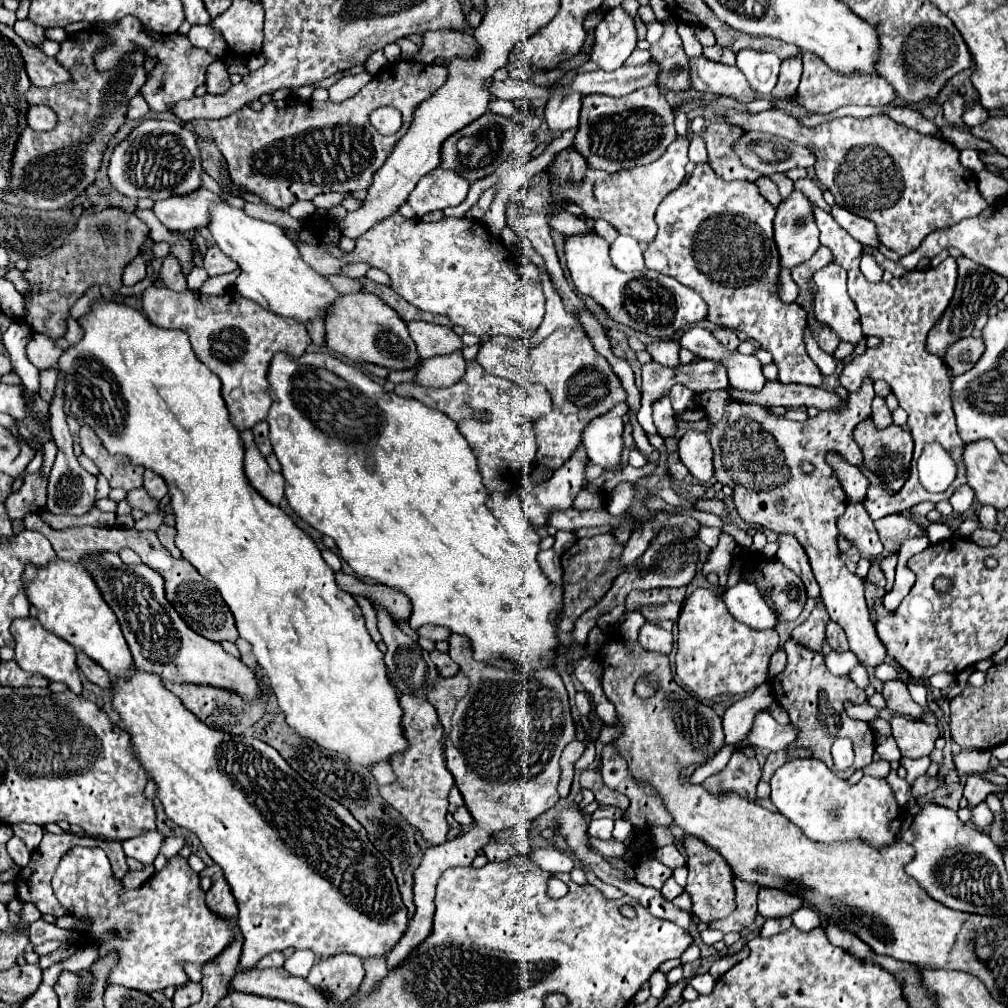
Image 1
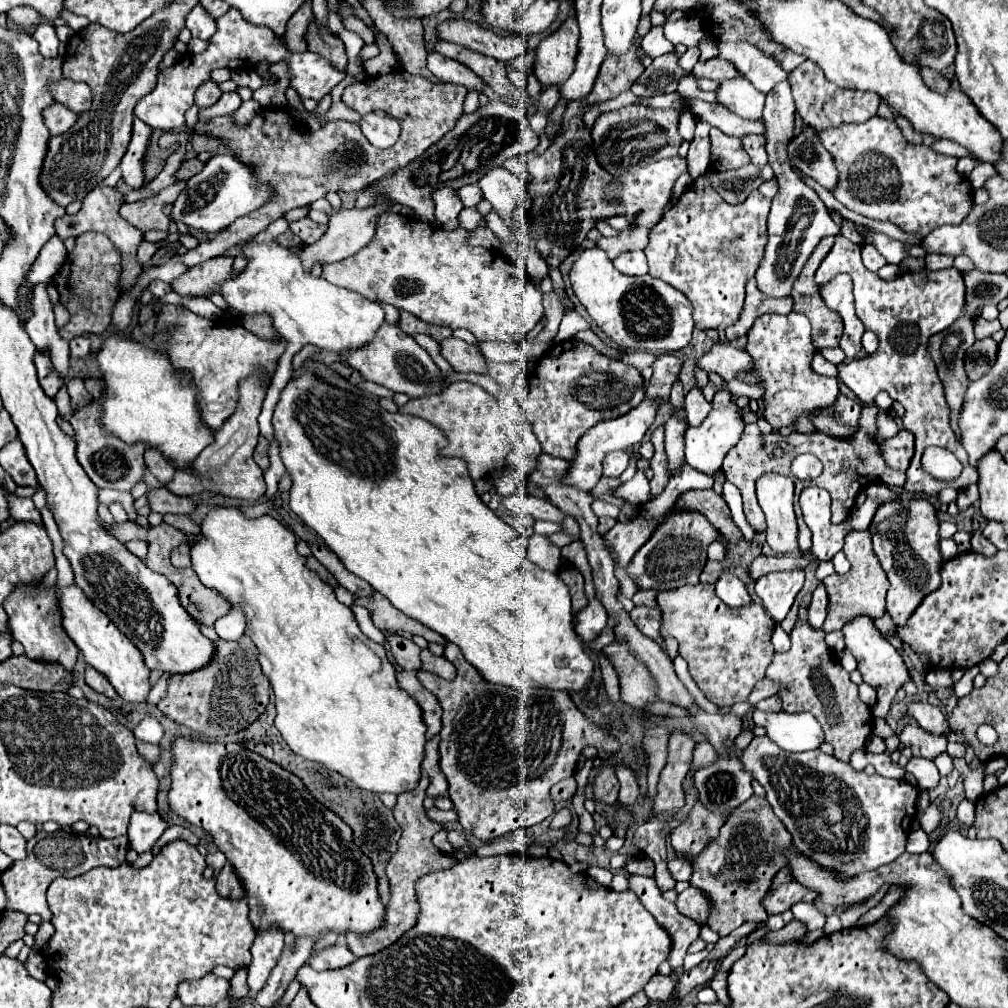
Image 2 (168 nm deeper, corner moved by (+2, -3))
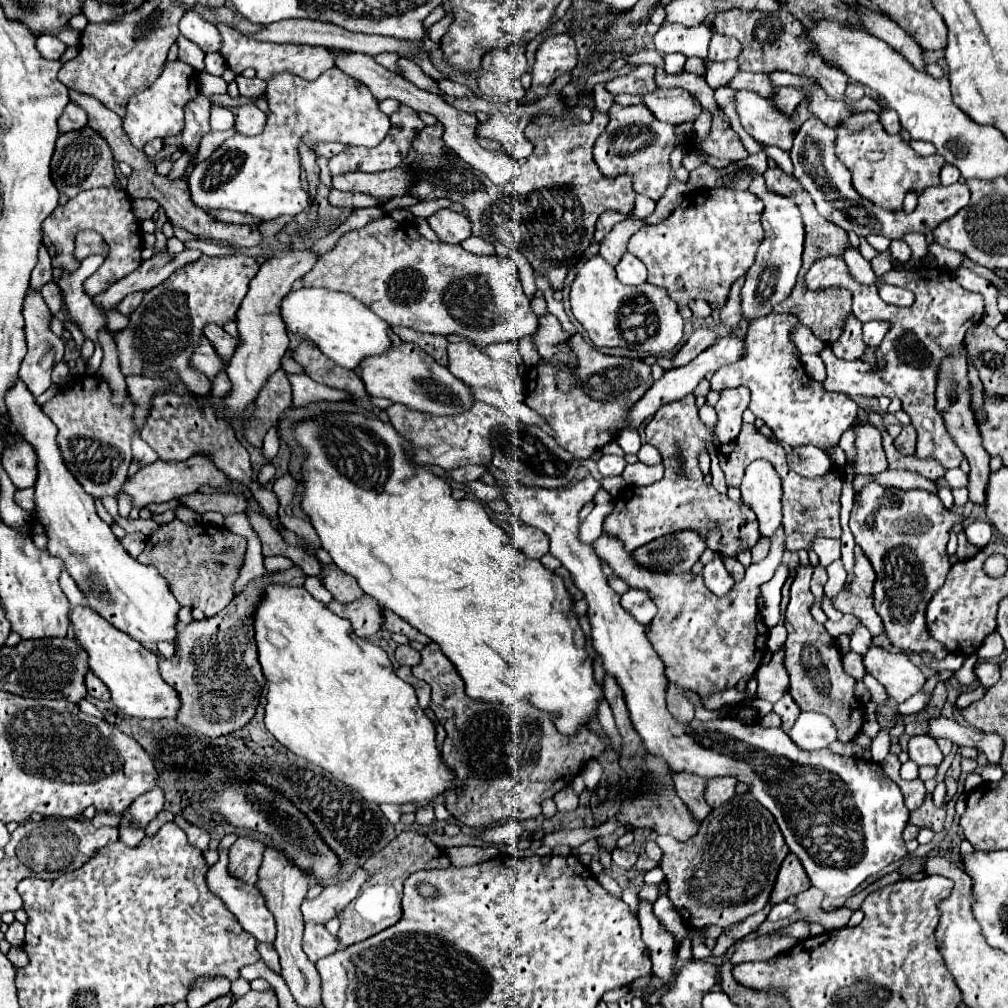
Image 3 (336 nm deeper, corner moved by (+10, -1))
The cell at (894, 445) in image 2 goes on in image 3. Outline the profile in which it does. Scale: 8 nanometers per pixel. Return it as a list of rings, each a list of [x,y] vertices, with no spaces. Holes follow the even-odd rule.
[[[902,426],[900,436],[894,440],[894,446],[900,454],[910,456],[916,450],[916,430],[912,426]]]

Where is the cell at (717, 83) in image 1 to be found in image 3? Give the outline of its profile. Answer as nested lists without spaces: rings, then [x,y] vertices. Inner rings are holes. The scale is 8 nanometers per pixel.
[[[736,90],[734,106],[740,116],[742,128],[758,142],[790,150],[794,122],[790,116],[778,114],[770,100],[750,90]]]

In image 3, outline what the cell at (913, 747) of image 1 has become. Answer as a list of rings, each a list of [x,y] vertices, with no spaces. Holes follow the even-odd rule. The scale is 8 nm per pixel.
[[[920,734],[920,736],[912,736],[908,740],[908,754],[910,754],[910,760],[914,760],[918,766],[920,762],[922,764],[934,764],[938,766],[942,762],[942,752],[938,750],[938,744],[934,738],[926,736],[926,734]]]

